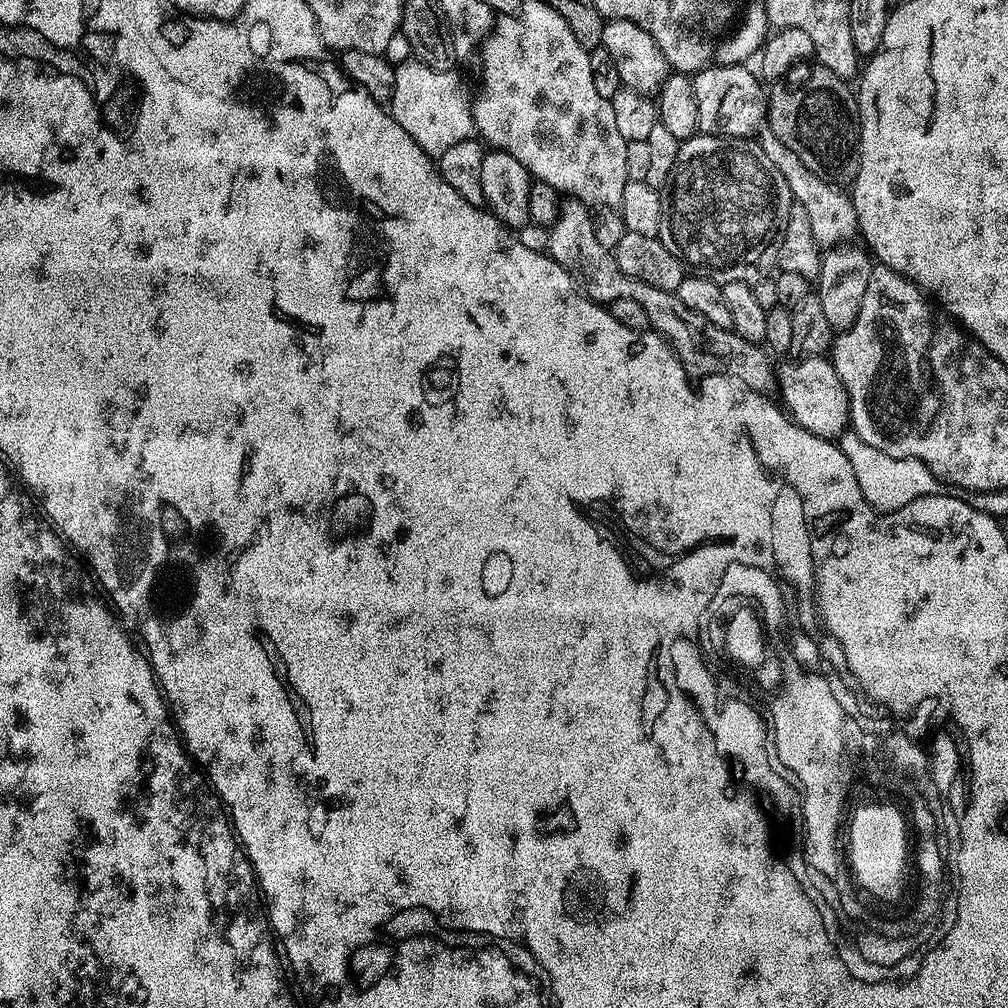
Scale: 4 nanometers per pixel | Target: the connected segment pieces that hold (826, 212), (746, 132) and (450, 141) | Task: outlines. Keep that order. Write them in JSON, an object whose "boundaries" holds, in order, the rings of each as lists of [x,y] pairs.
{"boundaries":[[[[771,126],[759,129],[758,143],[762,150],[766,150],[770,162],[774,162],[778,170],[782,170],[782,178],[786,178],[786,186],[790,186],[793,201],[806,210],[810,217],[810,226],[814,229],[814,238],[820,243],[821,249],[835,248],[837,244],[849,241],[857,235],[856,211],[852,205],[852,197],[841,185],[834,184],[831,180],[823,180],[818,174],[814,174],[814,170],[810,170],[810,166],[806,166],[806,162],[802,162],[802,158],[798,158],[798,154],[794,154],[794,150],[790,150],[790,146],[786,146],[786,142],[782,142],[778,134],[774,134]]],[[[717,63],[692,76],[694,98],[698,102],[698,129],[701,133],[748,138],[765,123],[765,85],[753,69],[752,72],[744,64]]],[[[408,58],[405,64],[395,65],[394,94],[390,101],[390,115],[398,126],[427,156],[439,158],[450,146],[466,142],[477,135],[476,123],[472,117],[473,101],[468,100],[460,85],[459,71],[443,72],[430,70],[421,60]]]]}

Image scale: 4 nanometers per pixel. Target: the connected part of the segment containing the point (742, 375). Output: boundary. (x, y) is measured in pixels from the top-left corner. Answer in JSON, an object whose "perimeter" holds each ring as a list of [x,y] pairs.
{"perimeter":[[[565,199],[556,213],[556,221],[548,229],[546,249],[547,255],[558,261],[567,272],[572,273],[572,279],[588,299],[611,302],[618,298],[631,298],[634,302],[642,302],[652,328],[671,343],[673,352],[688,369],[689,377],[736,377],[745,382],[746,386],[762,393],[767,393],[771,387],[775,387],[776,372],[762,346],[761,349],[736,334],[734,330],[708,324],[688,304],[684,305],[676,292],[658,290],[658,286],[650,286],[646,282],[622,274],[622,270],[616,265],[615,255],[609,249],[603,248],[598,238],[594,238],[592,217],[589,205],[580,200]]]}

